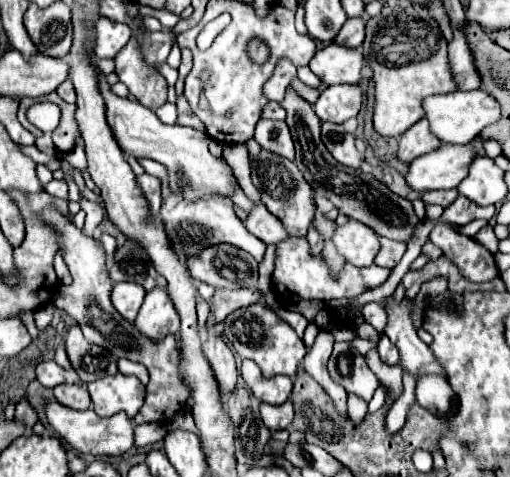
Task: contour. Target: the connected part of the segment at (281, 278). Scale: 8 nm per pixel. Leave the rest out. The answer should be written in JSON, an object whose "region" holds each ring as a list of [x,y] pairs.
{"region":[[[288,238],[286,242],[278,244],[278,256],[276,256],[276,268],[272,274],[272,282],[284,302],[290,302],[290,304],[296,304],[298,300],[328,302],[332,298],[344,298],[344,296],[352,298],[370,288],[376,288],[376,286],[384,284],[390,274],[392,274],[390,268],[380,268],[376,264],[372,264],[368,268],[356,268],[352,264],[346,264],[342,274],[338,274],[338,278],[334,278],[326,266],[326,262],[322,260],[322,256],[310,254],[310,246],[308,246],[306,238]]]}

